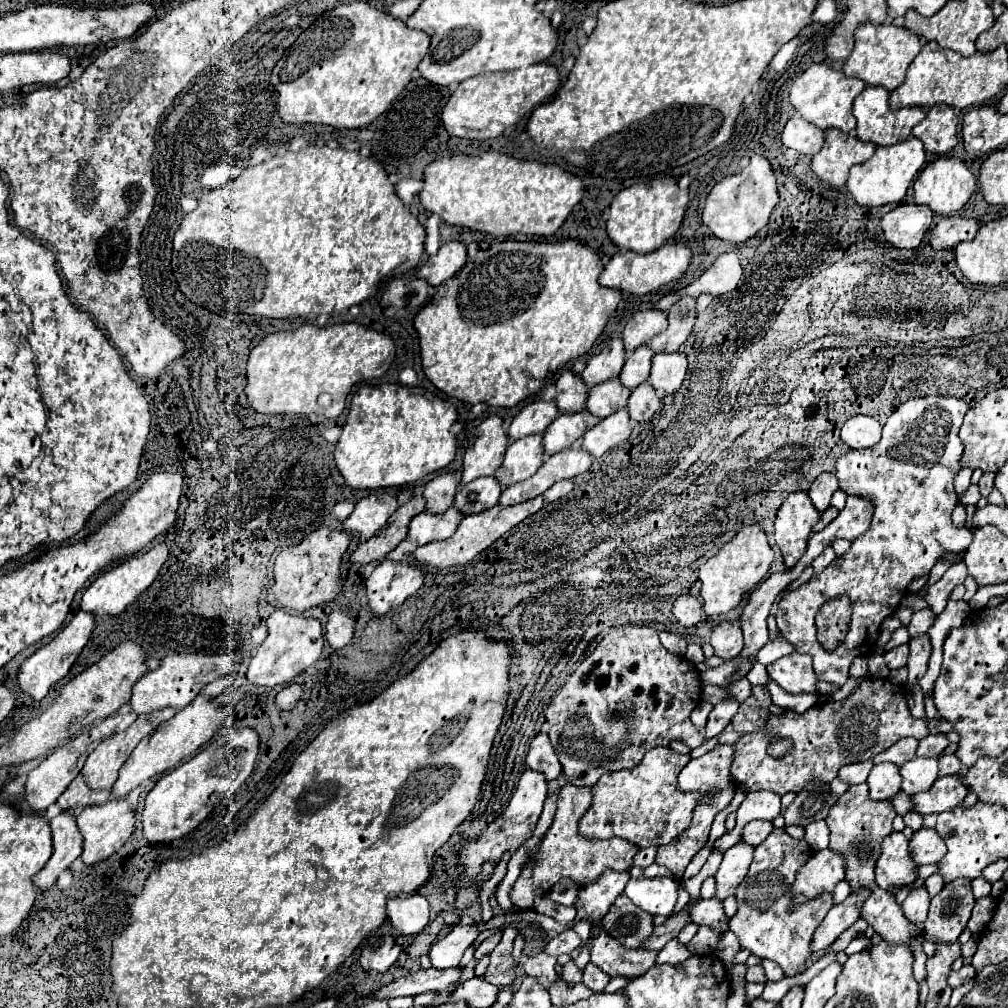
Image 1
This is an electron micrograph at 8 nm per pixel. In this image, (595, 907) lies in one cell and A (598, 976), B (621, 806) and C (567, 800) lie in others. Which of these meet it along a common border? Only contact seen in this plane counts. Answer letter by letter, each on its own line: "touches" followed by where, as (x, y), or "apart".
A: apart
B: apart
C: touches (602, 873)

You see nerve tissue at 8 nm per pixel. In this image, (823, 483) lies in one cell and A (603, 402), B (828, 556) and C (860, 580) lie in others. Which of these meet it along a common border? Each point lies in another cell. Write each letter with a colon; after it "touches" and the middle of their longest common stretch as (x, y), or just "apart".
A: apart
B: apart
C: touches (836, 479)

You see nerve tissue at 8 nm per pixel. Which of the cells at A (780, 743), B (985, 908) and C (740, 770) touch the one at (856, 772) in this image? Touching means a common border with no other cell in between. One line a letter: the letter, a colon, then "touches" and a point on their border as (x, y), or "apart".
A: apart
B: apart
C: touches (852, 763)

